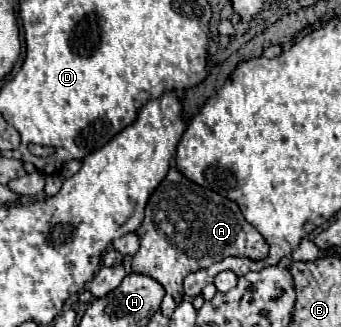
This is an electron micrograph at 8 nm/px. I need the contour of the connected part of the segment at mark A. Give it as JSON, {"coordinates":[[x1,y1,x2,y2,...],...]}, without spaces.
{"coordinates":[[171,165,167,177,149,197,145,221,137,229,137,235,141,249,133,255,133,271,151,275,177,303,183,299,183,279,191,271,209,267,229,255,265,259,269,251,261,233,247,223,245,217,241,219,241,209,237,203,227,199,225,211,225,197,193,183,175,165]]}

